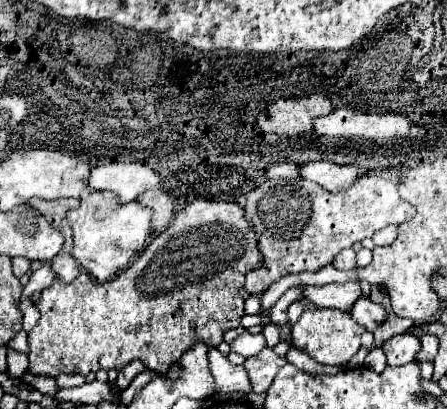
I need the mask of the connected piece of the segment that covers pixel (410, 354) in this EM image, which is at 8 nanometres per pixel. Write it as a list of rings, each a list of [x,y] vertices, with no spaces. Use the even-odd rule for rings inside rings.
[[[403,333],[403,335],[393,335],[383,343],[387,363],[389,365],[405,365],[415,361],[417,351],[421,349],[421,341],[413,333]]]

